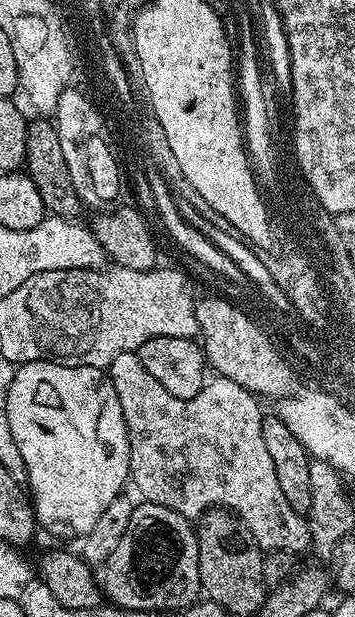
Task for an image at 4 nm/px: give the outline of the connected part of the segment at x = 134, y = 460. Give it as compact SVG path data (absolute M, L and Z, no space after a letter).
M124 352L119 354L119 358L115 358L115 362L111 362L107 369L109 380L115 386L115 394L119 394L119 406L123 410L123 418L125 425L129 431L129 475L131 484L141 491L140 499L142 501L158 504L159 506L167 506L167 510L175 510L186 520L193 522L200 518L209 509L216 509L220 506L226 509L237 518L243 525L252 541L265 552L292 552L300 554L301 551L308 549L311 544L309 528L306 524L306 517L302 513L291 510L291 502L287 502L287 498L283 495L283 490L279 486L279 474L275 474L275 462L271 462L271 454L267 450L266 444L263 442L263 411L259 405L258 397L252 392L248 392L243 386L239 386L239 382L231 382L227 378L217 376L210 379L199 390L199 394L195 394L195 398L175 398L171 394L167 394L167 390L163 390L163 386L159 386L159 382L155 382L155 378L151 378L151 374L147 374L147 370L143 370L143 362L139 362L136 352Z

